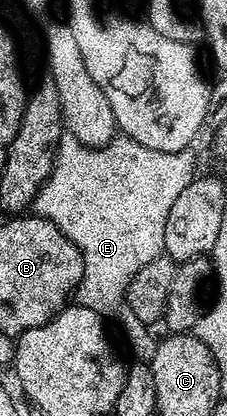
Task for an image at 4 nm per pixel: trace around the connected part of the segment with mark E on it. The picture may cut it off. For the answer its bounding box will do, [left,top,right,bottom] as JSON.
[32,134,196,362]

